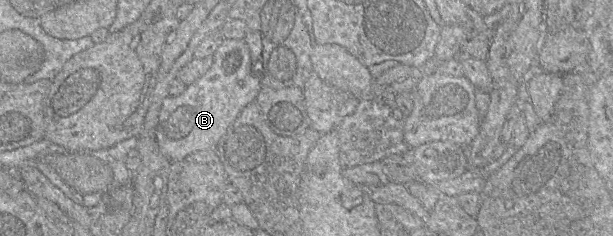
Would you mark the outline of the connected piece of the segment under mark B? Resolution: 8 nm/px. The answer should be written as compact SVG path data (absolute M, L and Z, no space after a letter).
M224 38L214 53L214 62L200 79L178 96L168 95L162 103L156 127L161 153L171 162L197 151L215 149L241 110L256 101L261 82L252 70L249 47L244 39Z

